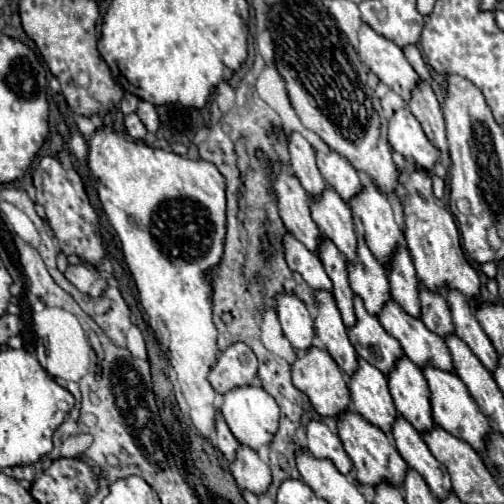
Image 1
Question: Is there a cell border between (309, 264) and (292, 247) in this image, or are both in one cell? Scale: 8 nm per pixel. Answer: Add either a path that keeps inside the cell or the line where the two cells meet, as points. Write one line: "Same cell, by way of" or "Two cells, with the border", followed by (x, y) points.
Same cell, by way of (302, 255)

